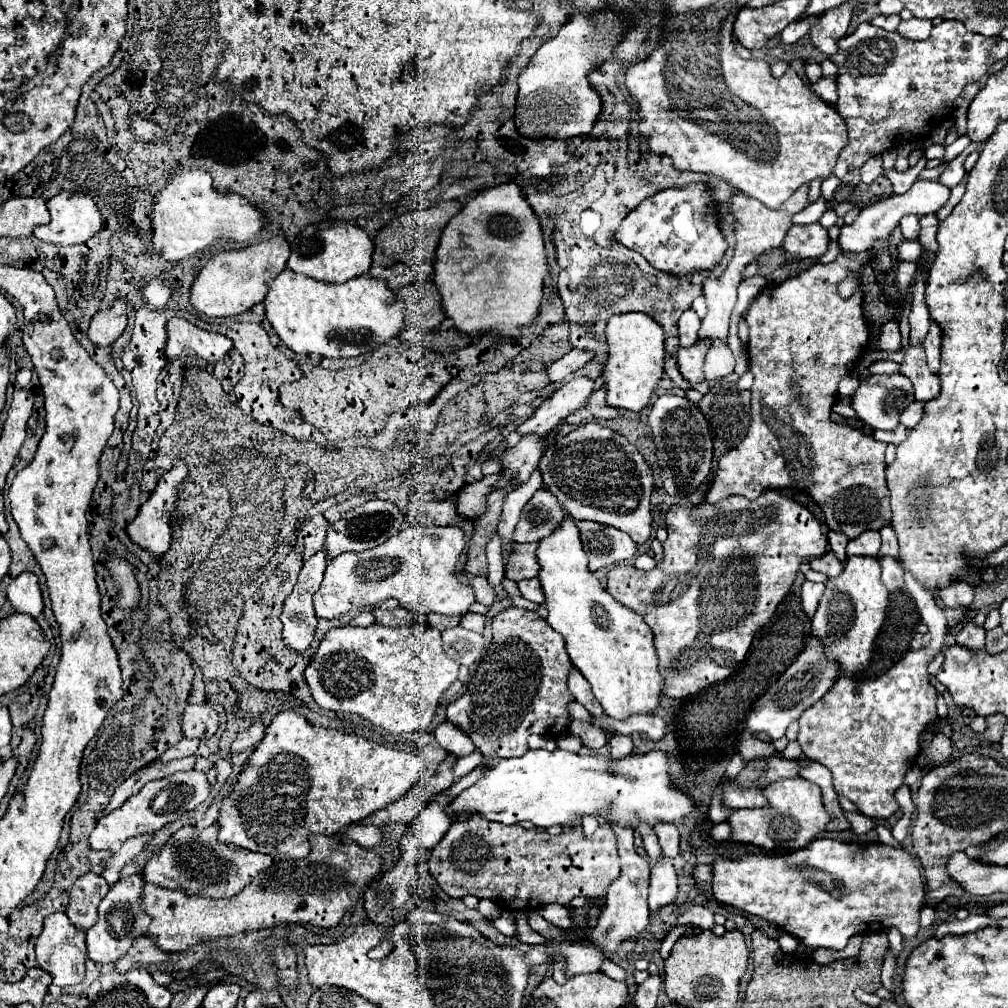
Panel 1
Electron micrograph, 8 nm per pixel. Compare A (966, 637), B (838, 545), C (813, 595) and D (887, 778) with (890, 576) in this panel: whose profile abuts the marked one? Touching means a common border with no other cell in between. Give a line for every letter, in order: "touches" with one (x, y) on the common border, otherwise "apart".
A: apart
B: apart
C: apart
D: touches (903, 579)

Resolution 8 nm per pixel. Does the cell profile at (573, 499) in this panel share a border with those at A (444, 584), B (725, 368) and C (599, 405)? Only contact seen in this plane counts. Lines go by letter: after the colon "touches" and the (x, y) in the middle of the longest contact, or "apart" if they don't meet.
A: apart
B: apart
C: touches (588, 421)

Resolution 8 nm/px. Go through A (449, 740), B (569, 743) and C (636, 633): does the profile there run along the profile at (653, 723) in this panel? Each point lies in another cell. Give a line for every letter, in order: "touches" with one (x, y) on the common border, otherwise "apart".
A: apart
B: apart
C: touches (628, 717)

